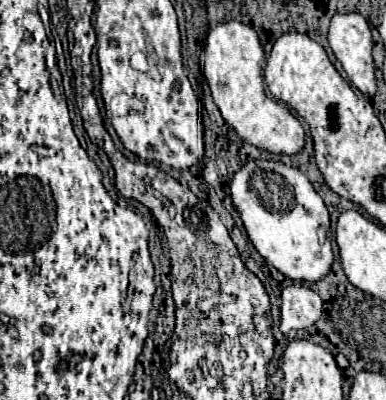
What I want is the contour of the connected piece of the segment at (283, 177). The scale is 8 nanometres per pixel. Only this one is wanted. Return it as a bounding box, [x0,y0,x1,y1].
[230,160,332,282]

